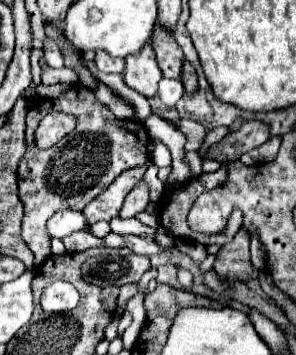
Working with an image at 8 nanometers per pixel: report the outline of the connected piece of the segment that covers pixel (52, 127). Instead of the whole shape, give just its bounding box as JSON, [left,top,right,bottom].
[35,112,77,148]

